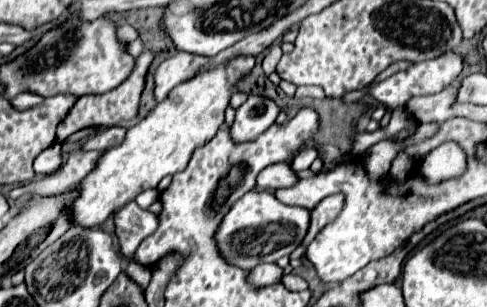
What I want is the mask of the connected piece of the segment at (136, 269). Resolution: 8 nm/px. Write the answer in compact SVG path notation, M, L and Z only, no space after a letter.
M130 262L126 266L126 270L130 272L130 276L134 276L134 280L138 280L142 284L142 288L146 288L146 284L150 282L150 268L148 266L142 266L138 262Z

